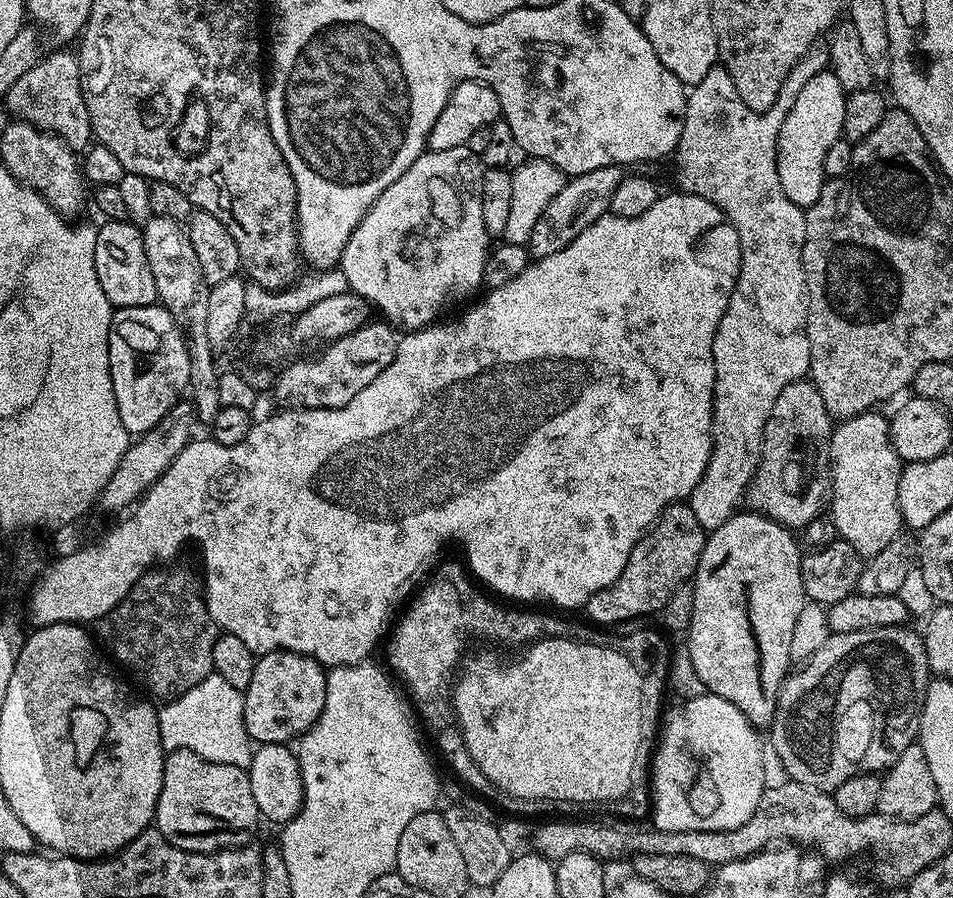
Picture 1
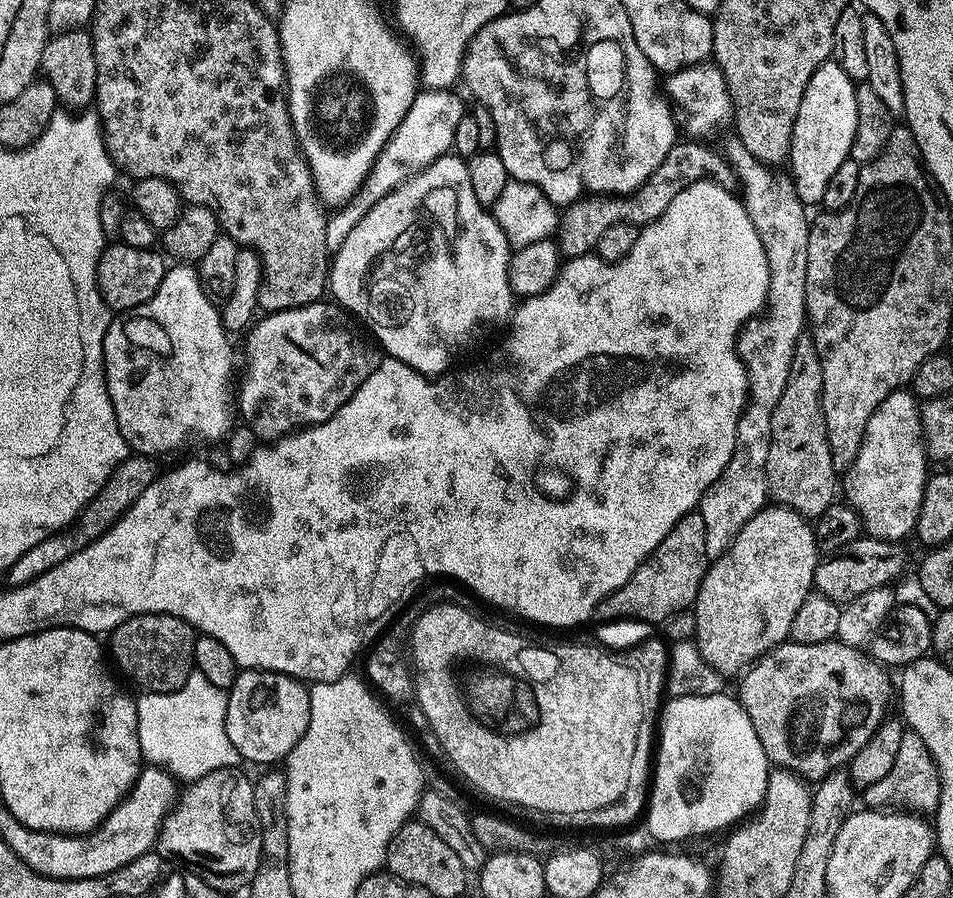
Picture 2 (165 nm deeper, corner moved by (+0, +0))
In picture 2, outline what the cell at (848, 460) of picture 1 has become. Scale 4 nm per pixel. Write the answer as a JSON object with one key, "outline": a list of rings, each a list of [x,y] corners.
{"outline":[[[911,391],[891,392],[870,414],[866,430],[862,434],[862,446],[858,456],[842,476],[842,496],[846,503],[860,515],[863,531],[874,540],[903,541],[903,536],[911,537],[920,517],[920,507],[924,497],[924,487],[930,475],[929,457],[924,447],[924,432],[920,429],[920,410],[916,396]]]}

